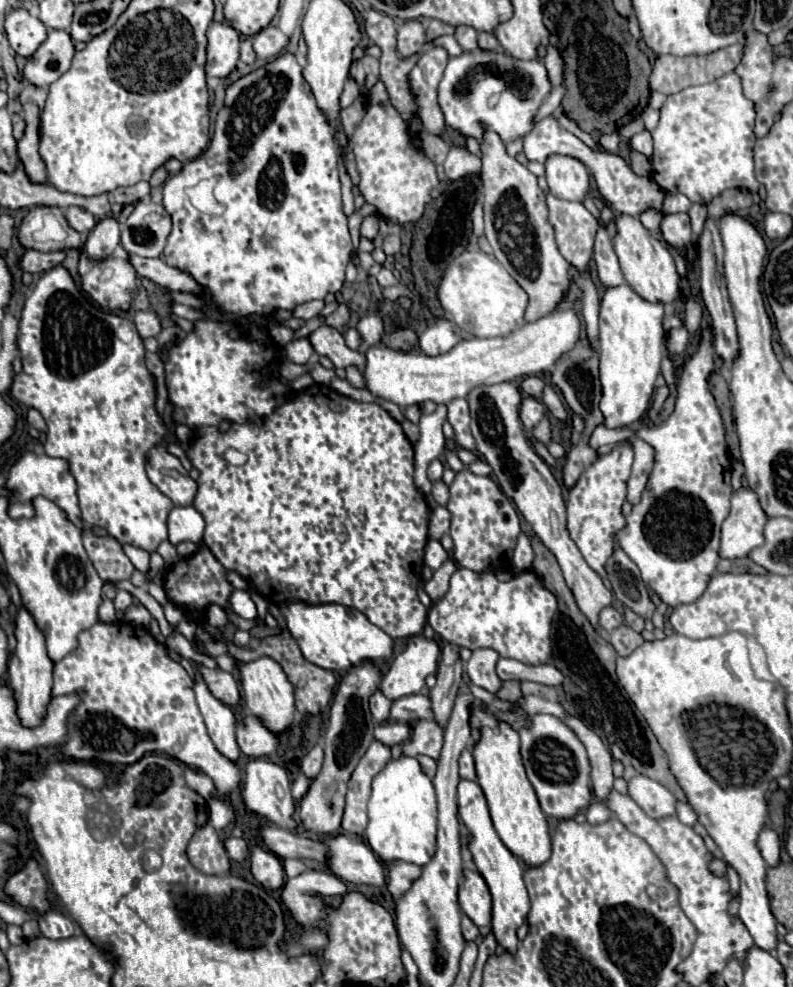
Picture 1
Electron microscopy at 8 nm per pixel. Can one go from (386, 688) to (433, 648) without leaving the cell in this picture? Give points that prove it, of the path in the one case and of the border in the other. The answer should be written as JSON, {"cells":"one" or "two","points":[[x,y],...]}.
{"cells":"one","points":[[385,683],[411,667]]}

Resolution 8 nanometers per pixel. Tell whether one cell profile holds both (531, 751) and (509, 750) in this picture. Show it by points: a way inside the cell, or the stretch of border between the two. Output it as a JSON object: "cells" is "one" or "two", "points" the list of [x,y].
{"cells":"two","points":[[518,731],[520,736],[520,753],[528,779],[535,789],[541,810],[550,820]]}

